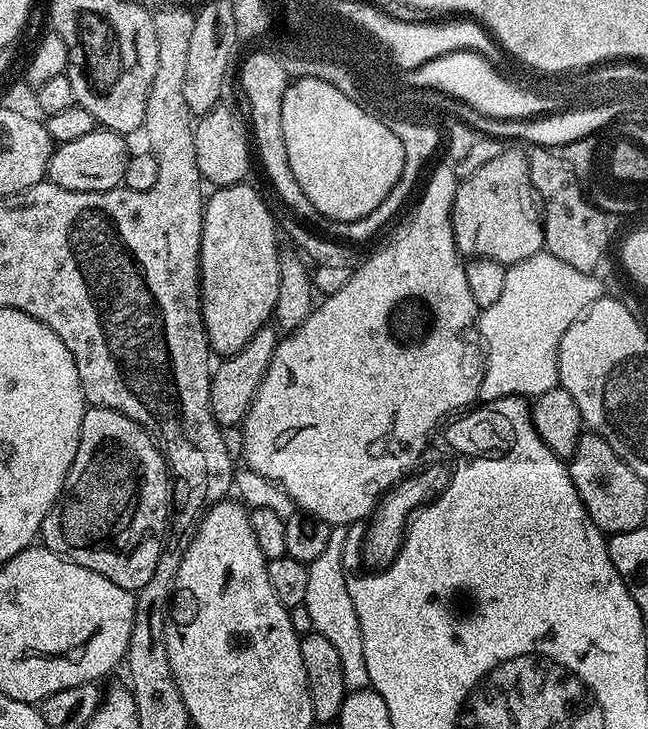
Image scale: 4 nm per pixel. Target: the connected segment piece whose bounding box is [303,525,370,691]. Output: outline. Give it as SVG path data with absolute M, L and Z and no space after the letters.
M335 525L326 542L326 549L308 567L310 574L309 588L306 589L306 598L303 605L308 610L311 627L324 638L333 643L342 661L343 680L349 691L367 688L370 686L369 675L366 671L365 654L363 653L361 623L358 622L357 611L350 599L346 587L344 569L344 552L346 538L350 535L345 525Z

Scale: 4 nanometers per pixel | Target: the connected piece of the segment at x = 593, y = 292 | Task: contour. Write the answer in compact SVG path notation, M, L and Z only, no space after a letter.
M547 250L511 265L498 302L478 316L478 336L486 349L479 399L535 398L557 387L562 334L601 296L601 281L593 273L566 266L562 258L554 258Z

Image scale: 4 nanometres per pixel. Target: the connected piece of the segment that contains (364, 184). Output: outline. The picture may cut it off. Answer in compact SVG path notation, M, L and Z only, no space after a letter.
M300 76L289 83L282 98L282 134L286 138L290 170L320 218L328 216L324 218L337 218L342 222L366 218L366 214L378 210L386 194L394 190L394 182L398 182L404 169L404 151L397 135L342 94L342 90L318 77Z

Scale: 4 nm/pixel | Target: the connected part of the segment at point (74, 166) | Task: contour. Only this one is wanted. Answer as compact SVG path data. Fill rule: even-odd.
M97 130L90 134L82 134L82 138L74 138L74 142L59 145L48 163L47 179L75 192L105 192L121 187L130 155L130 147L128 148L124 140L127 139L119 132Z

